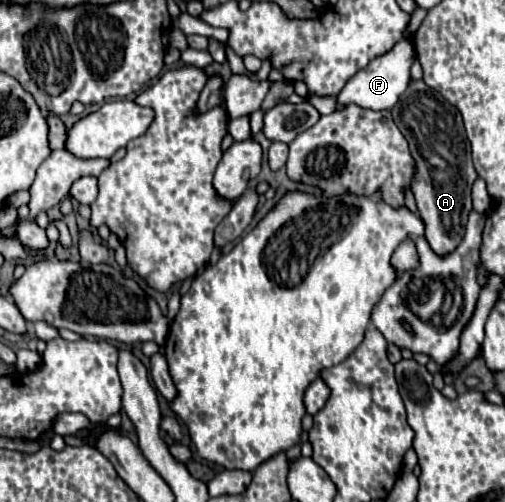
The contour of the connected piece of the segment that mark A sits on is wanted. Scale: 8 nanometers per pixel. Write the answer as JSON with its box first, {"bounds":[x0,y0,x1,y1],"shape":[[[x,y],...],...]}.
{"bounds":[391,81,477,257],"shape":[[[413,81],[391,113],[415,157],[417,175],[411,191],[419,207],[419,217],[425,223],[425,239],[437,255],[445,257],[457,249],[465,235],[465,221],[471,213],[471,185],[477,179],[461,113],[423,81]]]}

